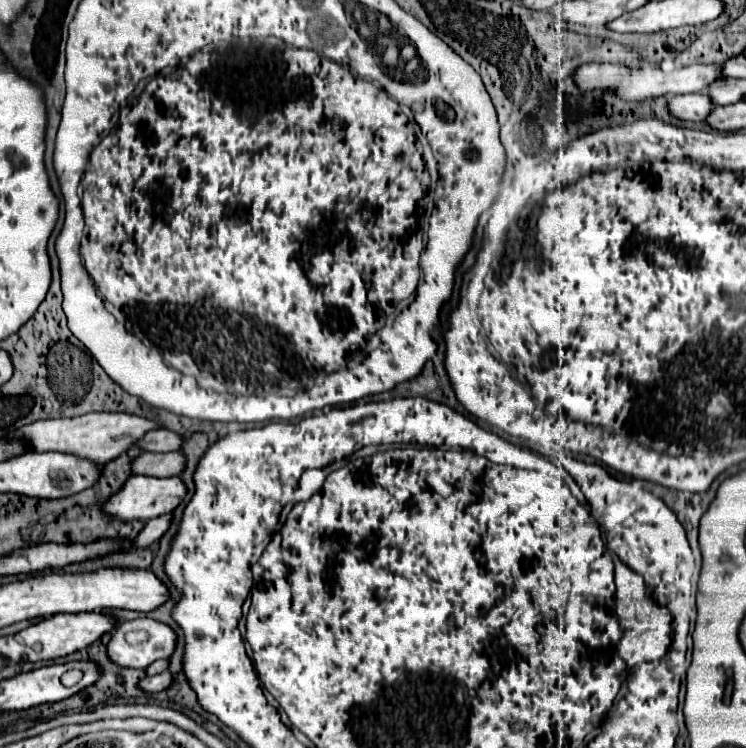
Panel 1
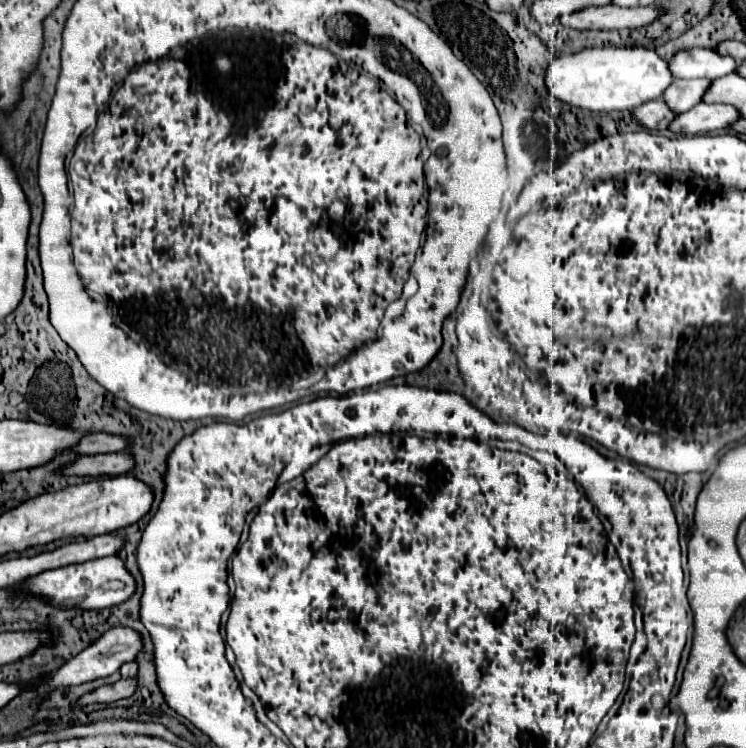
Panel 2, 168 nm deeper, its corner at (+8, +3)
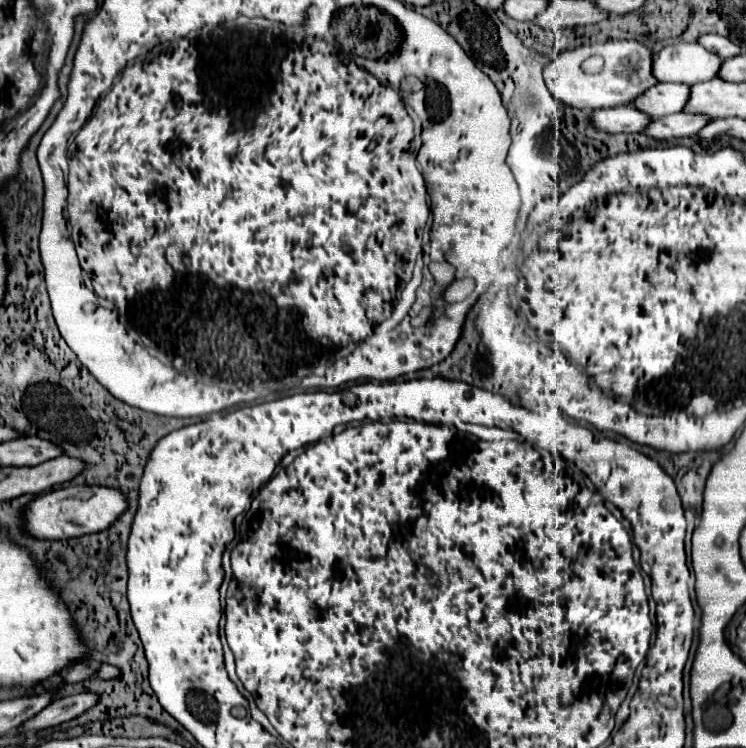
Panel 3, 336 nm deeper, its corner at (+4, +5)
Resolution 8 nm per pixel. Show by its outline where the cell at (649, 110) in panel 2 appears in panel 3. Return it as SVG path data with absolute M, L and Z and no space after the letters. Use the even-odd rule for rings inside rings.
M612 107L612 109L600 109L592 113L592 121L596 127L608 131L608 133L634 133L634 131L644 131L652 123L650 115L632 107Z

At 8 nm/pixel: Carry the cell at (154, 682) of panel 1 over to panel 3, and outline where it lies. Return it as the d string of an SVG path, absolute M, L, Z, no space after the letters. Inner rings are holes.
M88 691L88 693L78 693L78 695L70 695L70 697L62 697L62 699L54 699L46 709L42 709L36 717L30 719L30 723L22 725L20 731L40 731L46 727L54 727L58 723L76 719L78 715L82 715L84 711L92 709L94 705L98 705L100 695Z

